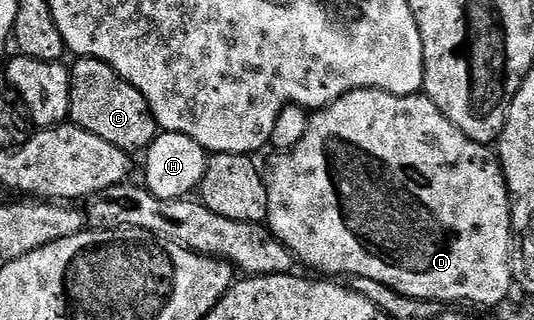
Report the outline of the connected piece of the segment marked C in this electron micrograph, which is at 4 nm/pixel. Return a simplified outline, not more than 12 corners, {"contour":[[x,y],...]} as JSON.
{"contour":[[106,62],[70,71],[71,123],[129,154],[158,135],[146,98]]}

